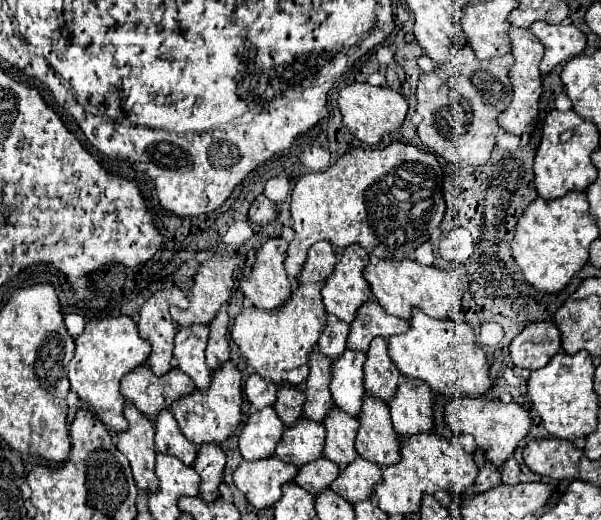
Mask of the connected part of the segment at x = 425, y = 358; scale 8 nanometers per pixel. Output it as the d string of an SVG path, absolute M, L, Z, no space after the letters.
M414 310L408 332L390 338L388 352L400 374L426 382L436 394L454 398L480 398L492 388L486 354L476 344L474 330L468 324L454 320L436 320L420 310Z

